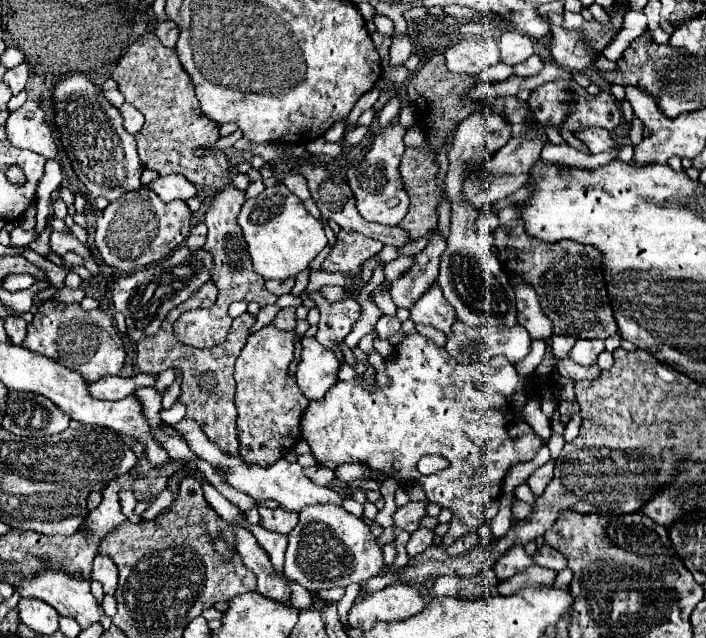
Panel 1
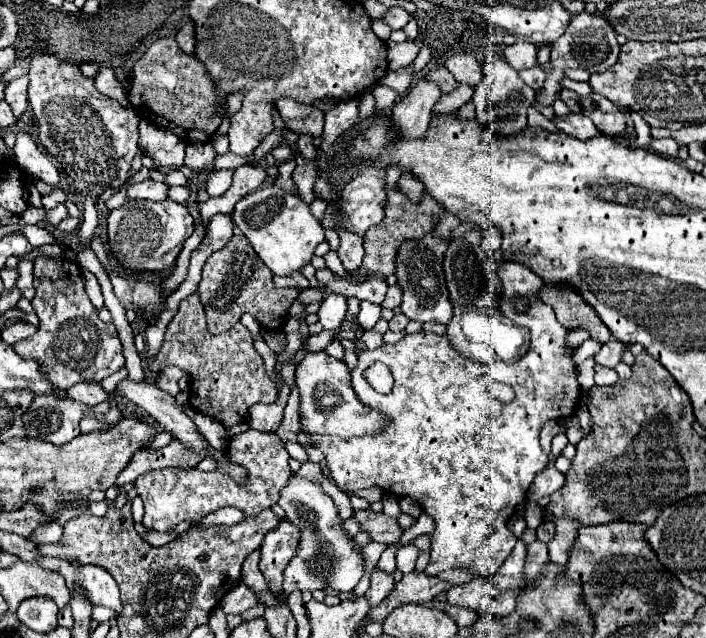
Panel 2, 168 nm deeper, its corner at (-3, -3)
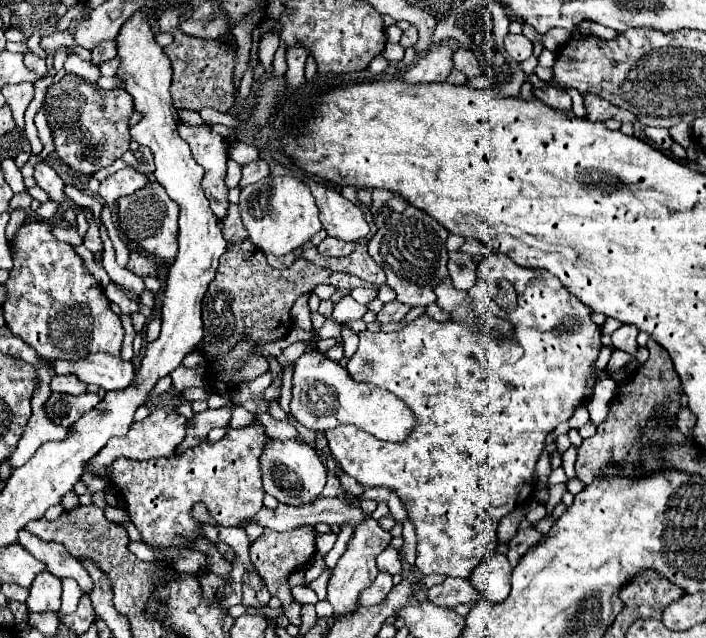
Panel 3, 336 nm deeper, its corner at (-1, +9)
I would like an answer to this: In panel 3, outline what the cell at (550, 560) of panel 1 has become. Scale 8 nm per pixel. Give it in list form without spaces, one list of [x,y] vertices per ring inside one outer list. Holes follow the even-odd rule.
[[[523,528],[523,530],[517,530],[517,534],[507,542],[507,544],[509,544],[507,558],[509,558],[511,566],[515,566],[515,564],[519,562],[519,558],[521,558],[531,546],[535,546],[541,538],[543,538],[543,534],[539,534],[535,528]]]

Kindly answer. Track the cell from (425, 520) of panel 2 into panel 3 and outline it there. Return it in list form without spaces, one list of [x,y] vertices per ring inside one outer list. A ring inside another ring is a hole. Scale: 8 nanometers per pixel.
[[[373,518],[365,520],[365,524],[359,524],[353,530],[351,540],[347,542],[347,550],[339,559],[337,566],[333,568],[329,584],[327,584],[327,600],[333,604],[335,614],[347,616],[347,614],[357,610],[357,598],[359,598],[361,590],[369,588],[373,584],[375,576],[379,574],[375,558],[389,546],[389,540],[391,540],[391,532],[383,530],[379,526],[379,522],[373,520]]]

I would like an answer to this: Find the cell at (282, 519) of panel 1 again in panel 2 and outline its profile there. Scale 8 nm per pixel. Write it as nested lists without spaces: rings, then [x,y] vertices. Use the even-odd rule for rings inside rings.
[[[281,520],[275,532],[267,532],[261,544],[261,572],[269,582],[273,592],[281,592],[283,568],[295,556],[295,548],[299,542],[299,530],[289,520]]]

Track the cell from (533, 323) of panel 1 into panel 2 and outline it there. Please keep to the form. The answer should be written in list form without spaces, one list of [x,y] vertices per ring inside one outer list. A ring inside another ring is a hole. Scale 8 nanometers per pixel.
[[[505,262],[505,264],[497,270],[497,274],[499,274],[499,278],[503,280],[503,302],[501,302],[501,312],[503,312],[503,314],[525,314],[525,326],[527,326],[529,332],[531,332],[531,348],[529,348],[529,352],[527,352],[525,356],[521,356],[521,358],[519,358],[517,362],[513,362],[513,364],[481,364],[481,362],[473,362],[473,360],[467,360],[465,356],[461,356],[461,354],[449,344],[449,338],[447,338],[447,336],[437,336],[437,334],[425,332],[425,330],[415,332],[415,334],[407,334],[407,336],[405,336],[403,340],[399,340],[397,344],[383,344],[383,346],[377,348],[377,350],[365,350],[365,352],[361,352],[361,354],[359,354],[359,366],[357,366],[355,370],[351,370],[351,384],[353,384],[355,394],[359,396],[359,400],[361,400],[365,406],[369,406],[371,410],[377,410],[377,412],[381,412],[381,414],[387,418],[387,424],[385,424],[383,430],[379,430],[379,432],[375,432],[375,434],[371,434],[371,436],[359,436],[359,438],[339,438],[339,436],[331,436],[331,434],[307,434],[307,432],[305,432],[305,436],[313,442],[313,446],[317,446],[317,448],[323,452],[323,456],[325,456],[325,460],[327,460],[327,468],[329,468],[329,472],[331,472],[331,480],[333,480],[343,492],[353,494],[353,492],[357,492],[357,490],[361,490],[361,488],[379,486],[379,488],[383,488],[385,492],[391,492],[391,494],[397,494],[397,496],[411,496],[411,498],[415,498],[415,500],[423,506],[423,510],[425,510],[427,514],[433,516],[433,520],[435,520],[437,526],[435,526],[435,530],[431,532],[431,542],[433,542],[433,546],[431,546],[431,560],[429,560],[429,564],[427,564],[427,568],[425,568],[425,574],[429,574],[429,576],[437,576],[439,572],[443,572],[443,570],[447,570],[447,568],[457,568],[457,566],[469,568],[475,576],[479,576],[479,574],[481,574],[481,576],[491,576],[491,574],[495,574],[495,570],[497,570],[497,568],[503,564],[503,560],[511,554],[511,550],[513,550],[513,546],[515,546],[515,542],[517,542],[517,538],[513,536],[513,532],[507,528],[507,518],[515,512],[515,506],[525,498],[525,492],[527,492],[527,488],[531,486],[535,474],[541,472],[541,470],[547,466],[547,462],[549,462],[547,454],[543,454],[543,450],[541,450],[541,446],[539,446],[539,432],[541,432],[541,428],[543,428],[543,424],[545,424],[547,420],[571,416],[571,414],[575,412],[575,406],[577,406],[579,394],[581,394],[581,388],[579,388],[579,382],[577,382],[577,366],[575,366],[575,362],[571,360],[571,350],[569,350],[569,352],[565,350],[565,334],[567,334],[567,330],[555,320],[553,308],[551,308],[549,304],[545,304],[543,300],[539,300],[539,296],[537,296],[537,292],[545,286],[543,280],[541,280],[535,272],[531,272],[527,266],[515,264],[515,262]],[[517,296],[523,298],[523,300],[527,302],[525,312],[519,312],[519,310],[515,308],[513,300],[515,300]],[[375,362],[387,364],[389,370],[391,370],[391,374],[393,374],[393,378],[395,378],[393,390],[391,390],[389,394],[379,394],[379,392],[371,390],[369,382],[367,382],[365,376],[363,376],[363,372],[365,372],[371,364],[375,364]],[[493,382],[511,384],[511,388],[513,388],[513,392],[515,392],[515,398],[513,398],[509,404],[503,404],[503,402],[499,402],[497,398],[493,398],[493,396],[489,394],[489,390],[487,390],[489,384],[493,384]]]

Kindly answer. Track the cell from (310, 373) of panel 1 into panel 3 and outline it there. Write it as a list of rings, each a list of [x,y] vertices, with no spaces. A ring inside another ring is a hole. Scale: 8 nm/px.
[[[317,350],[305,352],[295,360],[291,414],[299,424],[313,432],[325,432],[339,424],[359,424],[361,430],[387,442],[407,440],[415,426],[415,416],[403,400],[393,396],[389,390],[351,380],[347,370]]]

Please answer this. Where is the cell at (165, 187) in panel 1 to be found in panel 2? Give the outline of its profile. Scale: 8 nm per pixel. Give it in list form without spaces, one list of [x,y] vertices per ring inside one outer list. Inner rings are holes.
[[[145,180],[141,184],[135,184],[129,188],[129,198],[143,198],[143,200],[167,200],[169,198],[169,186],[165,182]]]

